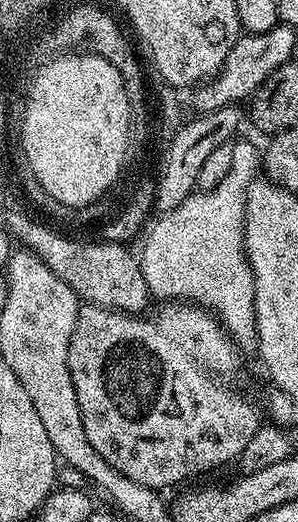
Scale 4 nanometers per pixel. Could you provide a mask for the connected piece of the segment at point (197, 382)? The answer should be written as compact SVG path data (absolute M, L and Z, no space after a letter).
M178 300L168 301L160 306L163 306L160 310L152 309L144 314L127 314L123 310L110 310L104 306L80 305L77 324L69 340L69 372L73 376L73 388L77 392L77 404L81 408L83 427L89 440L95 444L95 451L105 460L109 460L109 464L113 464L125 476L129 476L129 480L137 480L137 484L145 484L149 488L163 492L166 491L166 486L175 486L186 478L213 469L214 466L223 466L226 462L234 463L239 459L241 452L245 450L245 444L249 444L253 432L257 432L261 425L261 406L253 399L246 398L241 391L235 390L235 380L243 370L244 355L230 334L223 329L223 324L216 315L201 306Z

